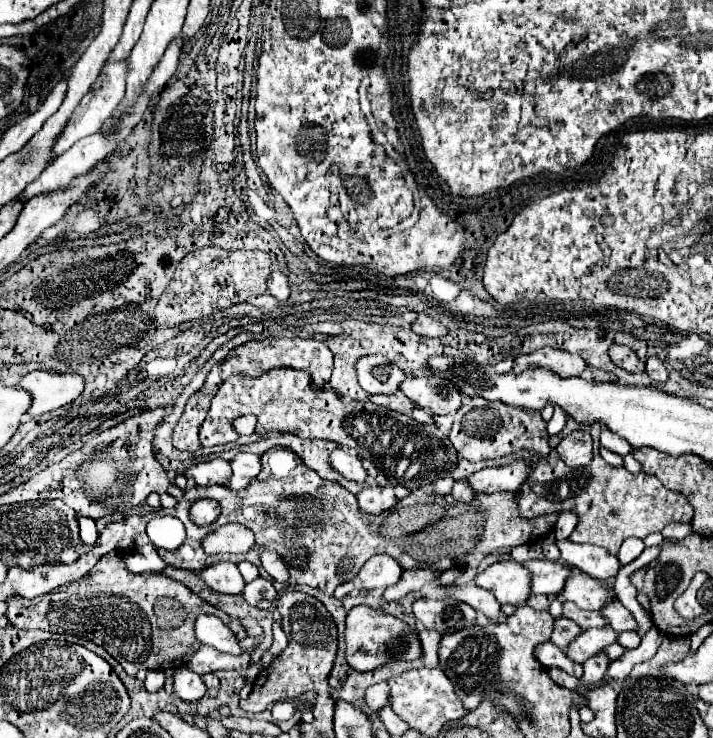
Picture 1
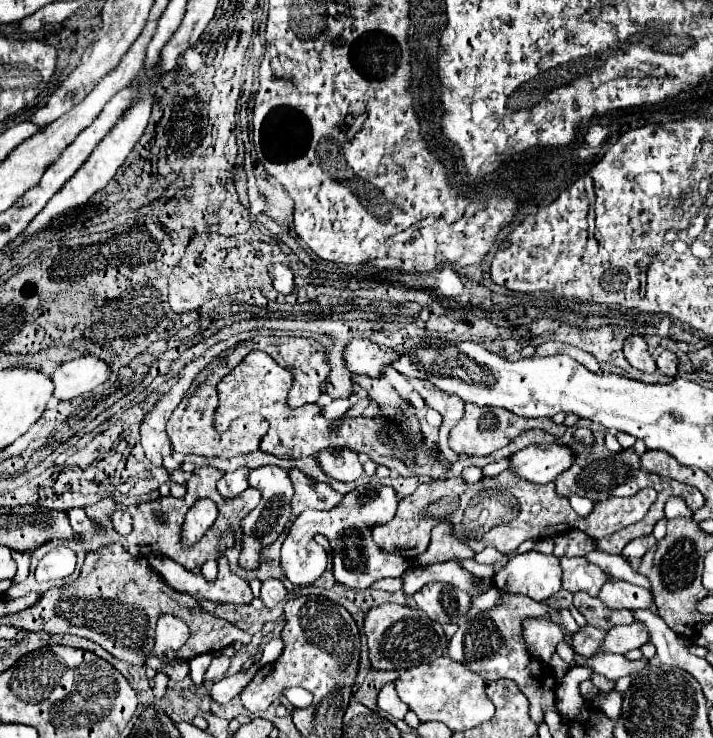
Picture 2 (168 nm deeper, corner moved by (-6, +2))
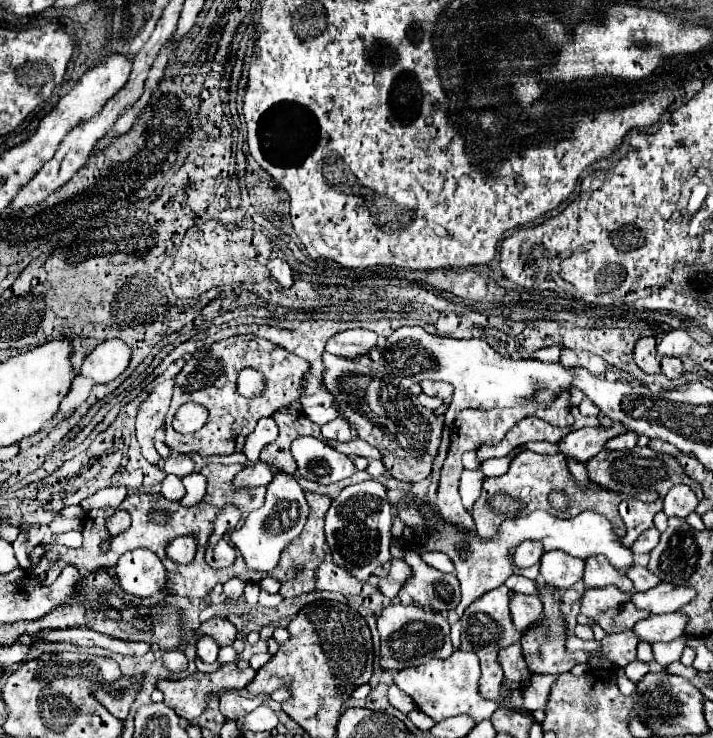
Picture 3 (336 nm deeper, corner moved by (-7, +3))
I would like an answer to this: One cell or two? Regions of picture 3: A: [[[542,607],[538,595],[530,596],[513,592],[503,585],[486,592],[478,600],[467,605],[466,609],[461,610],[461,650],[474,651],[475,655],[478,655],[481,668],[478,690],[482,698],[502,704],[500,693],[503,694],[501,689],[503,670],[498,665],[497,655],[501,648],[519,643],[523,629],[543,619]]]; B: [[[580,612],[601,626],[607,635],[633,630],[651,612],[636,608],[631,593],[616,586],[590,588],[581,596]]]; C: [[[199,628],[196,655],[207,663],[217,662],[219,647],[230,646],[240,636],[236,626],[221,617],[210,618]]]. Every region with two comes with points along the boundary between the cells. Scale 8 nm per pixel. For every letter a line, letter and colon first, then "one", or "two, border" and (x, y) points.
A: two, border (511, 591), (508, 603), (509, 614), (513, 626), (520, 633)
B: one
C: two, border (197, 638), (204, 634), (211, 635), (219, 646)

